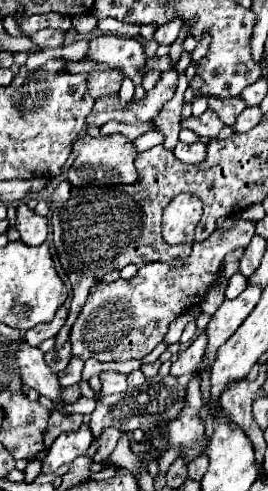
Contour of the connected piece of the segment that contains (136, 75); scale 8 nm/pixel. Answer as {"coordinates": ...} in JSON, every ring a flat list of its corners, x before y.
{"coordinates":[[102,35,90,42,88,58,94,62,104,62,120,68,128,78,138,86,142,82,140,66,146,62,142,44,134,38,116,38,112,35]]}

